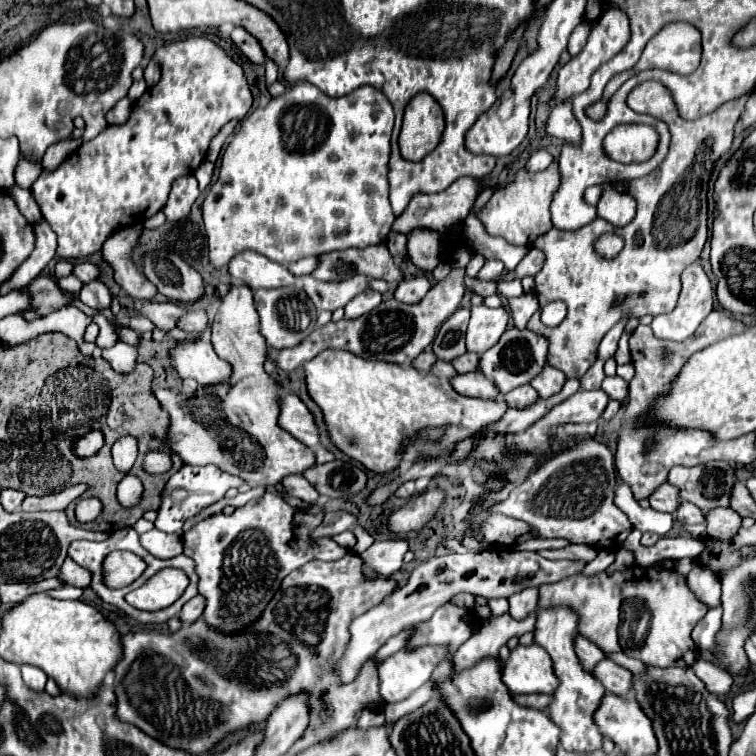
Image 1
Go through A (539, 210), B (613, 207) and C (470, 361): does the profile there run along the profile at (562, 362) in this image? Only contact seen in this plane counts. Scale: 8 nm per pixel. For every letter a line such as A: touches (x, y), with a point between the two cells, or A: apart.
A: touches (541, 235)
B: touches (628, 222)
C: apart

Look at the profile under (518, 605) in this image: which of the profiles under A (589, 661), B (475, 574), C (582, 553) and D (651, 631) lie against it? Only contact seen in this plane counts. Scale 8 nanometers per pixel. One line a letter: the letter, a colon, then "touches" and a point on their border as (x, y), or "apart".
A: apart
B: touches (522, 590)
C: apart
D: touches (538, 598)

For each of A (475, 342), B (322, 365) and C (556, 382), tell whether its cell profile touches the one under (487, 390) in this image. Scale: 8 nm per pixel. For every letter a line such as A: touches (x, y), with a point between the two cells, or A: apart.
A: apart
B: touches (470, 396)
C: apart

